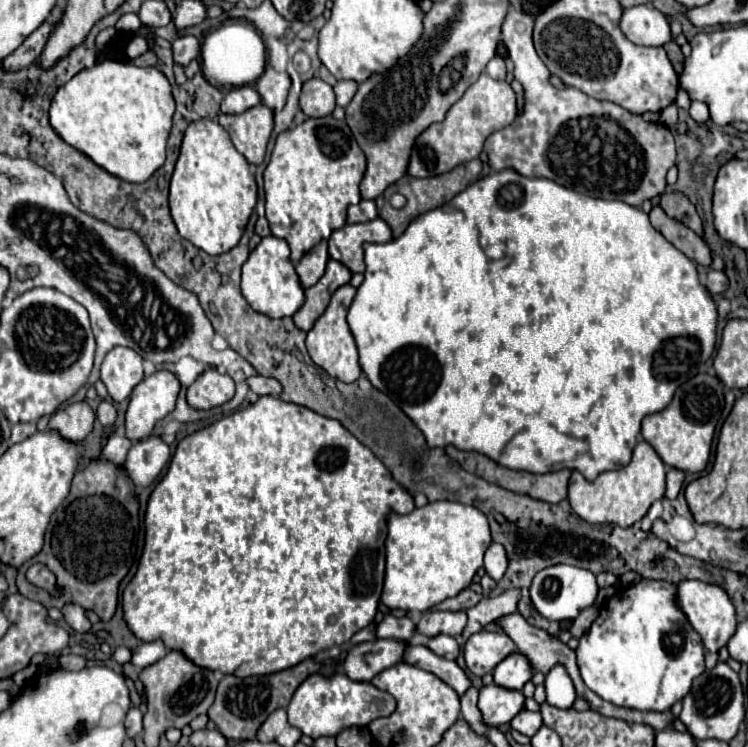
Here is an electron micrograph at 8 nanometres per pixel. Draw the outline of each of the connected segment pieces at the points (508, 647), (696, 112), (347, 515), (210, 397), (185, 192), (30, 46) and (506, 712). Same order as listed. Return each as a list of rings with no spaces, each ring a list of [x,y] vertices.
[[[487,630],[473,634],[463,648],[467,668],[477,676],[491,672],[501,660],[505,660],[509,654],[515,652],[517,646],[505,632],[487,632]]]
[[[691,102],[691,108],[689,108],[689,114],[695,122],[703,124],[709,120],[709,108],[705,102]]]
[[[261,396],[255,404],[241,408],[211,426],[185,436],[167,468],[167,474],[153,488],[145,510],[145,546],[135,576],[122,594],[123,620],[139,640],[153,642],[163,640],[169,650],[179,650],[185,658],[207,670],[219,670],[223,674],[235,674],[243,662],[257,660],[257,670],[243,670],[243,676],[263,676],[297,666],[299,662],[343,646],[351,636],[373,622],[377,614],[377,602],[383,590],[385,576],[385,538],[387,538],[387,514],[409,514],[415,508],[411,494],[399,486],[385,464],[371,454],[351,432],[339,422],[323,418],[305,406],[283,402],[275,396]]]
[[[205,368],[203,374],[187,388],[187,402],[191,408],[209,410],[229,402],[235,394],[235,382],[215,368]]]
[[[215,120],[191,122],[171,176],[169,206],[179,234],[207,254],[229,252],[241,238],[257,202],[257,184],[247,160],[235,150],[229,134]]]
[[[43,22],[31,36],[25,38],[25,42],[15,52],[11,52],[3,60],[3,70],[15,72],[15,70],[21,70],[21,68],[33,64],[41,56],[49,34],[51,34],[51,24],[49,22]]]
[[[491,684],[479,690],[477,706],[487,726],[501,726],[501,724],[511,722],[513,716],[519,710],[523,710],[523,702],[525,702],[525,696],[521,692]]]

